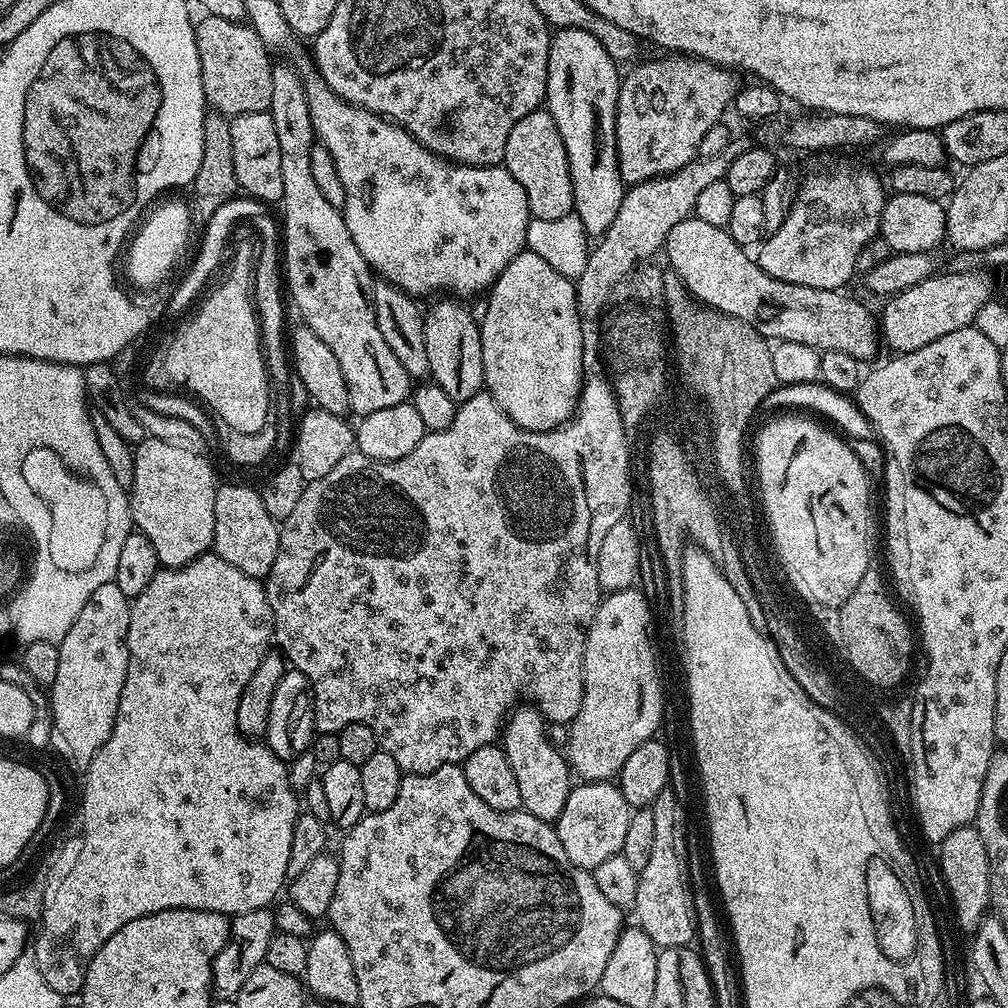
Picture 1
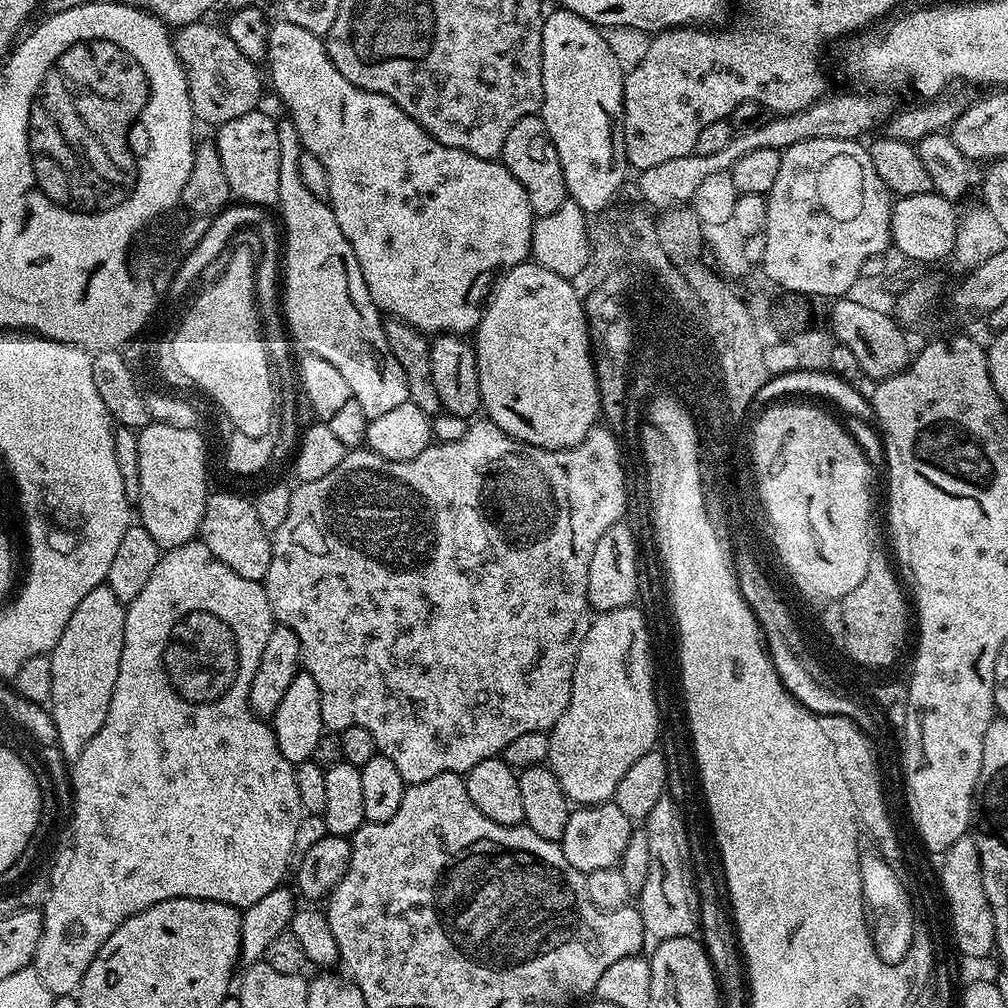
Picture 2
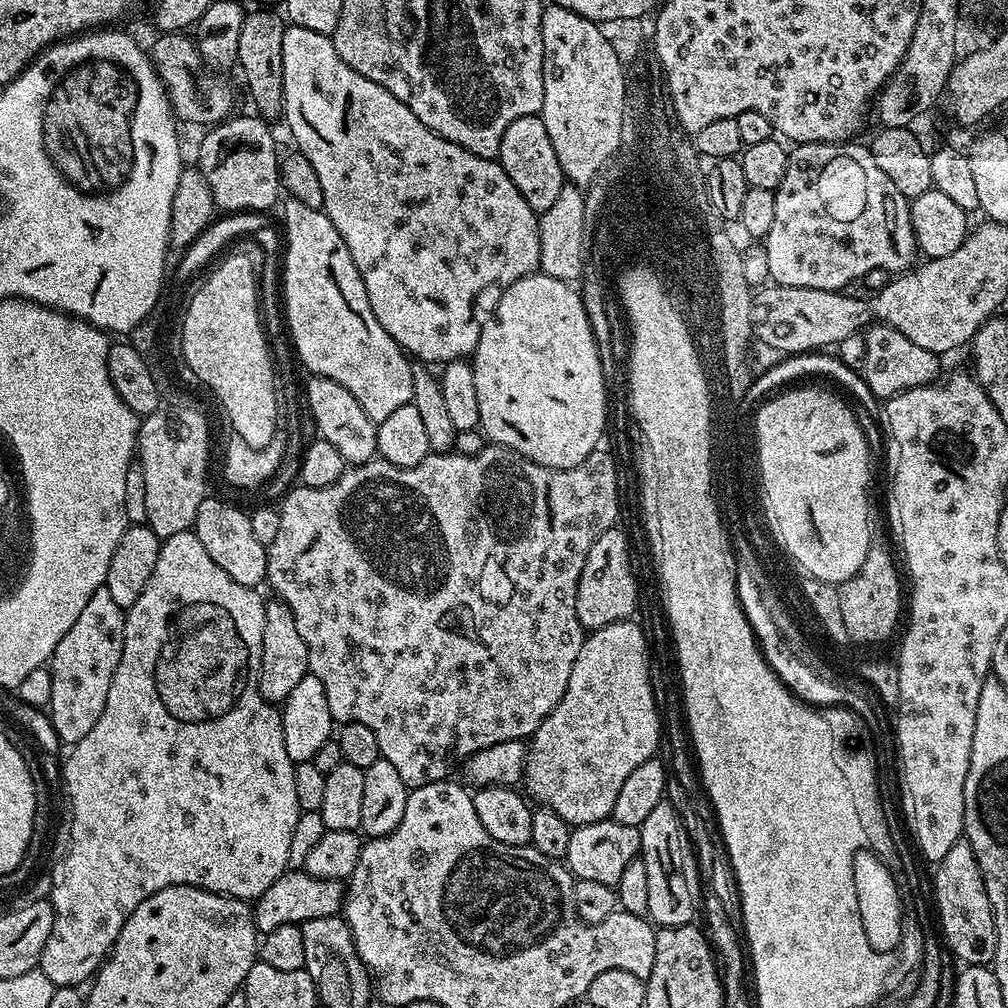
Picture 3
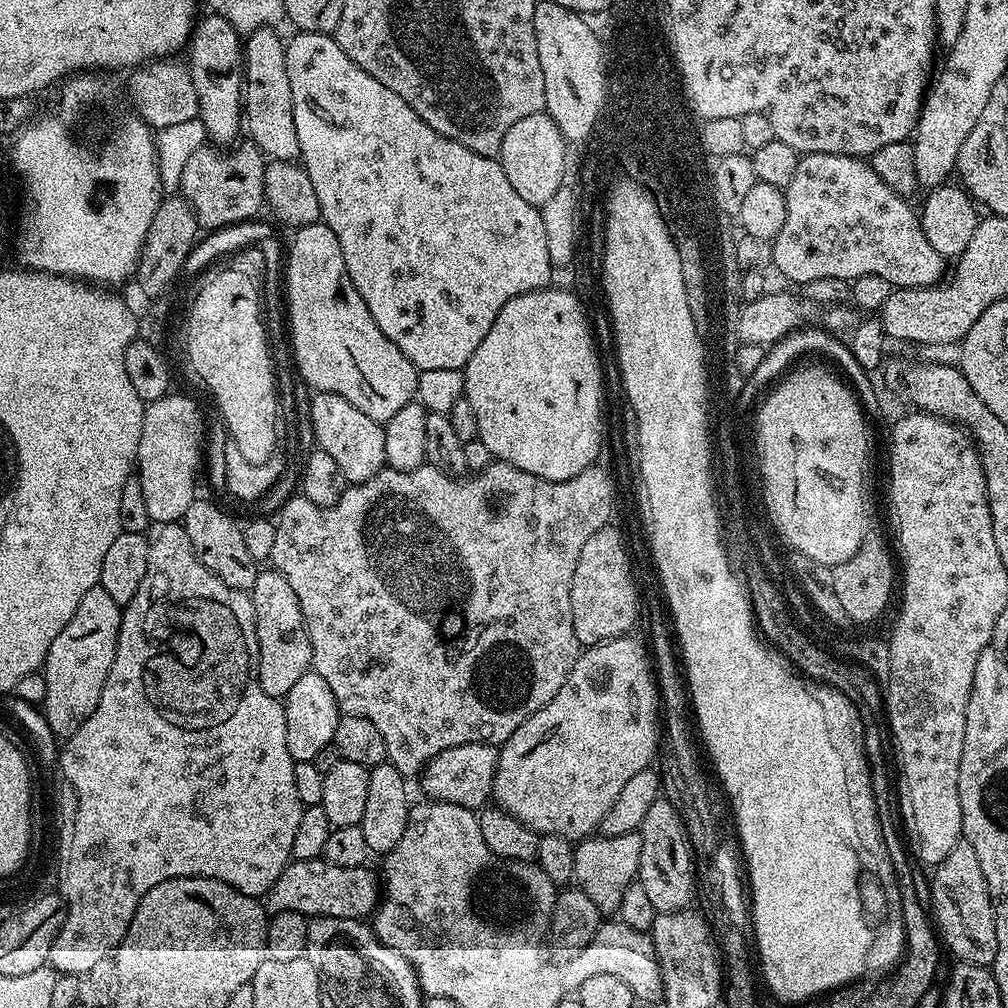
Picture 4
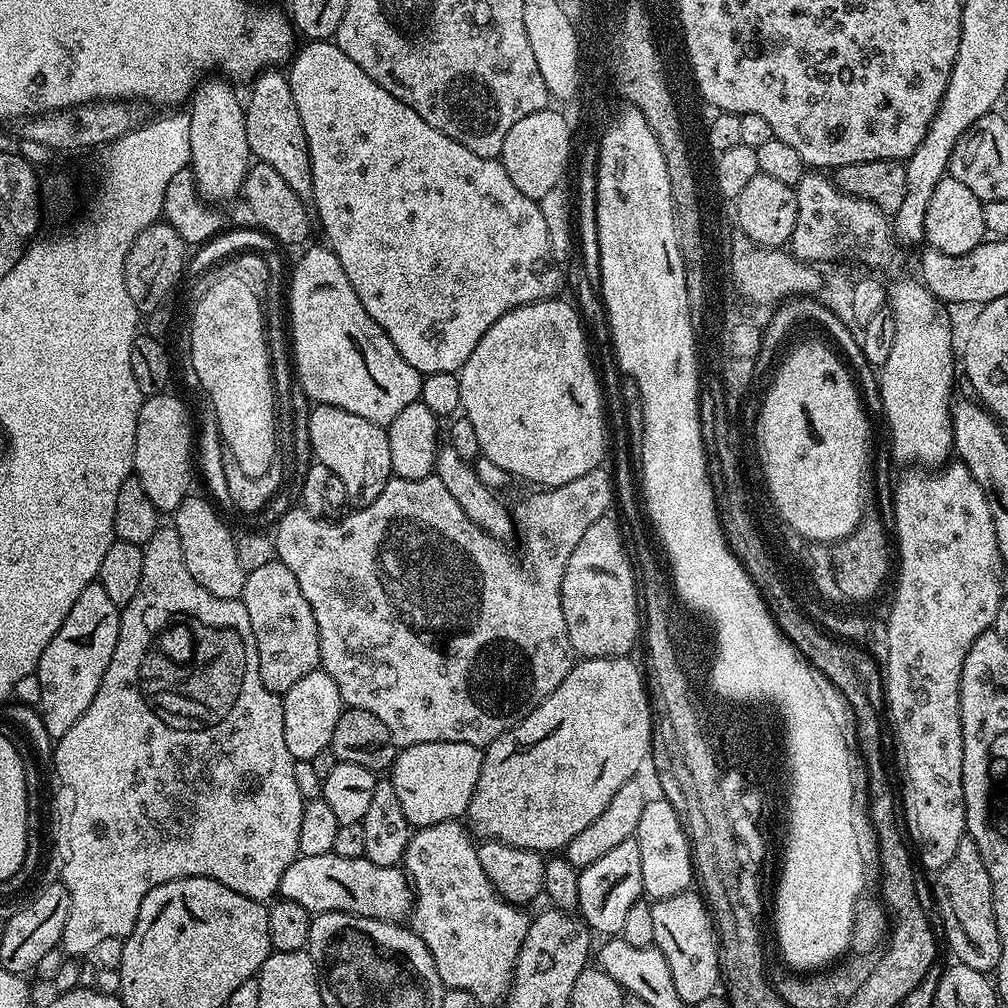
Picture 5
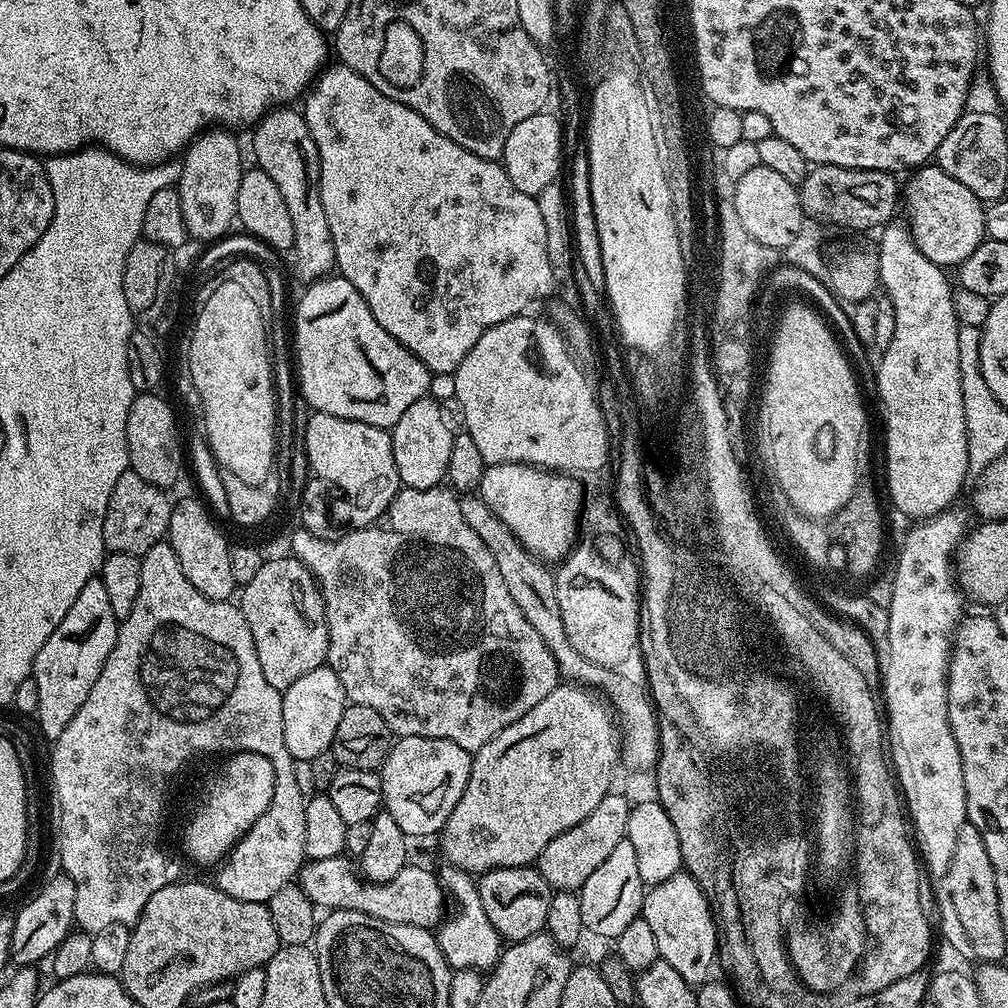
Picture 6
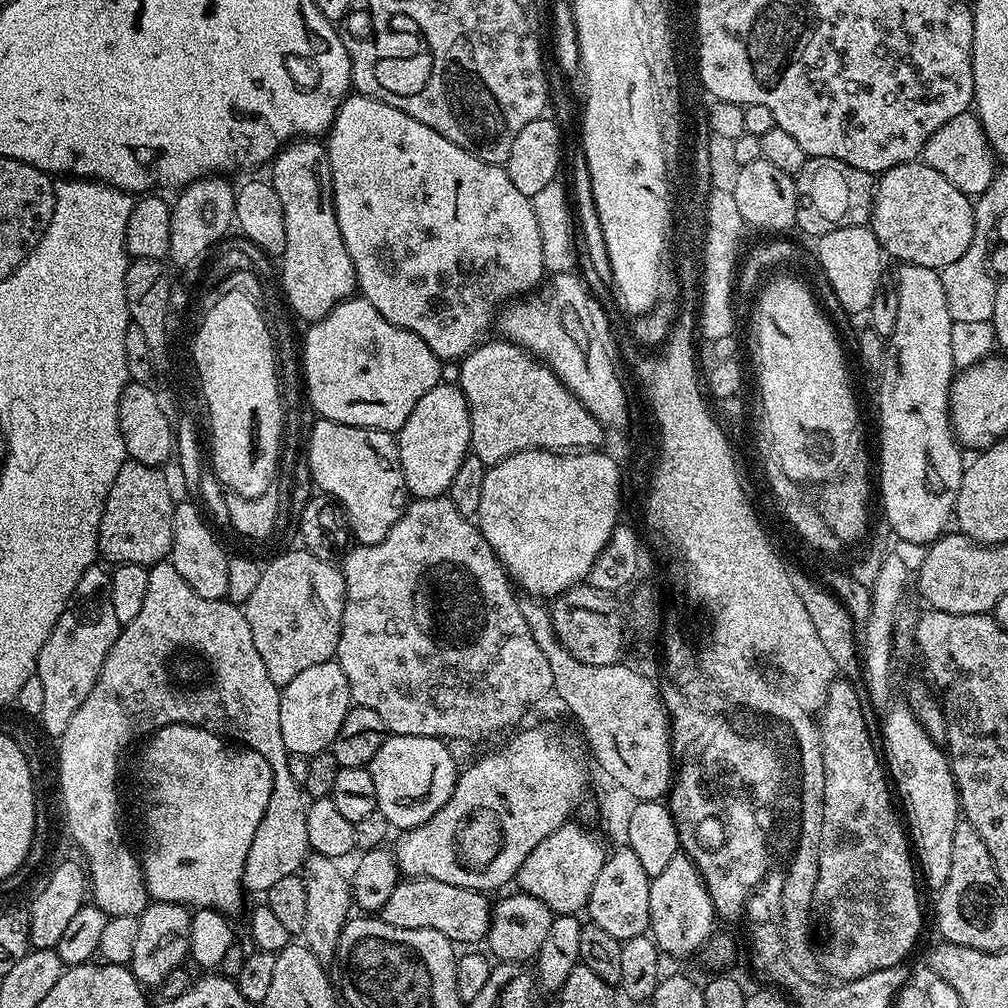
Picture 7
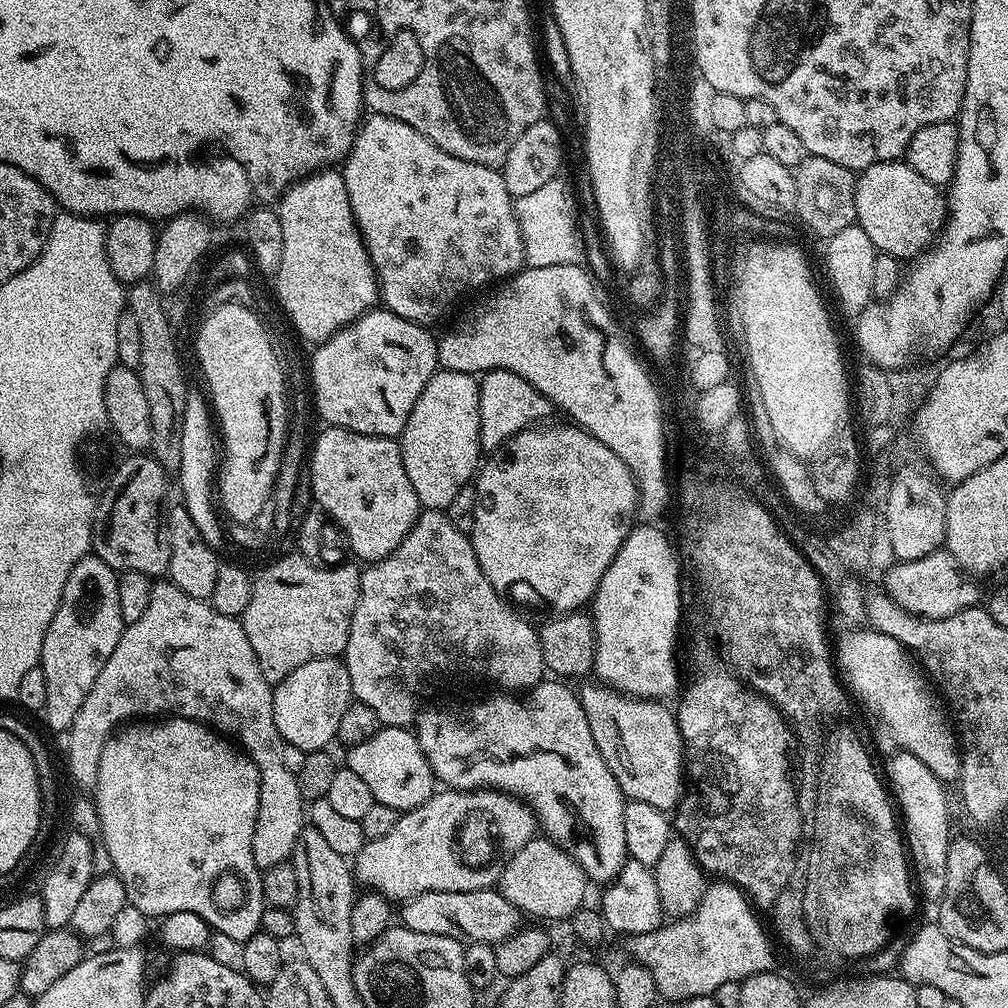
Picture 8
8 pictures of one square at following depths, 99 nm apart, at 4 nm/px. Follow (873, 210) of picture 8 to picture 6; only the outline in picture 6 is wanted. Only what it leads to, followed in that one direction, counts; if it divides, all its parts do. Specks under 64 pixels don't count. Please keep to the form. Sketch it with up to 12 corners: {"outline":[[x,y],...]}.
{"outline":[[929,162],[902,188],[912,240],[945,270],[986,239],[985,201]]}

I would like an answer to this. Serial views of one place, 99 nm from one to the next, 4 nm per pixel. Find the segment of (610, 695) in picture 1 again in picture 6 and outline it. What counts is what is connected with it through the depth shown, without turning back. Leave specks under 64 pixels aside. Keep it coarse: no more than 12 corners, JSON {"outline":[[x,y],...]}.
{"outline":[[557,684],[476,749],[438,836],[473,874],[535,865],[613,791],[621,739]]}

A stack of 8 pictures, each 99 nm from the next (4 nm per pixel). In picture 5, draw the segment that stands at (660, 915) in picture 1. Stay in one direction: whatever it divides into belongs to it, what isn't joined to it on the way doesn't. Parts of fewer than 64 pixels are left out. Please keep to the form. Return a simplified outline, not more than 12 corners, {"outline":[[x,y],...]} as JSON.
{"outline":[[649,798],[634,839],[645,897],[693,887],[692,847],[674,806]]}

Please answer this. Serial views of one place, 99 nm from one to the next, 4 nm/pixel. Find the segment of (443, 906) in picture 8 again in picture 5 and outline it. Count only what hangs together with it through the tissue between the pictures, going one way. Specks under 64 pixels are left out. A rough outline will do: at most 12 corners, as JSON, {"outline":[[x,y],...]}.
{"outline":[[297,856],[279,895],[313,914],[411,913],[403,867]]}

